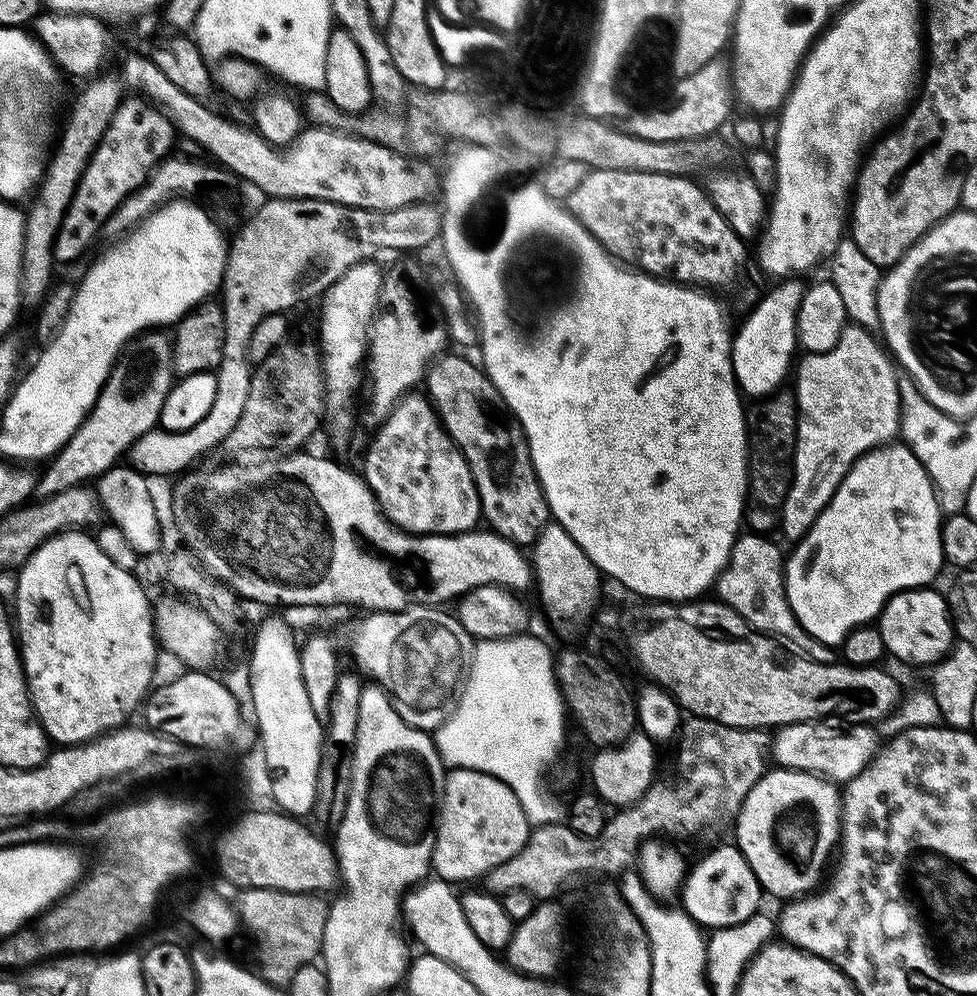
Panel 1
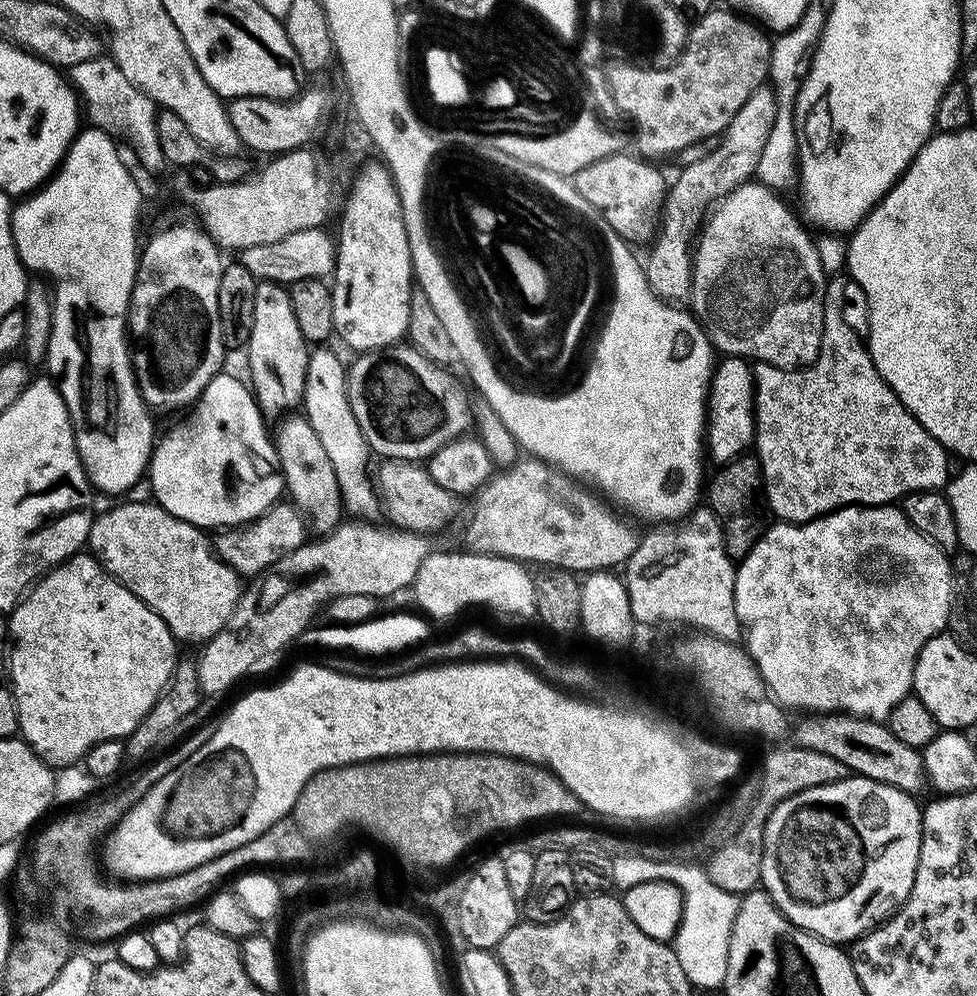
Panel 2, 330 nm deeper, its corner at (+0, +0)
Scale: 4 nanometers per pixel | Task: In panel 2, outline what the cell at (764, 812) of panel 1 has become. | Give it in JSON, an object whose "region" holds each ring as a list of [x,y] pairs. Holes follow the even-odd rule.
{"region":[[[849,774],[843,780],[833,784],[822,786],[810,786],[806,790],[796,792],[790,798],[778,802],[770,814],[770,818],[764,827],[764,845],[762,846],[762,866],[760,867],[760,884],[763,891],[776,903],[778,911],[790,921],[795,928],[801,928],[803,932],[810,932],[819,936],[822,940],[829,940],[831,944],[847,945],[858,940],[872,931],[878,924],[884,923],[901,904],[906,902],[910,890],[914,886],[914,874],[918,870],[918,850],[922,838],[921,805],[916,805],[917,797],[906,793],[900,788],[889,784],[883,784],[877,780],[871,780],[865,776]]]}

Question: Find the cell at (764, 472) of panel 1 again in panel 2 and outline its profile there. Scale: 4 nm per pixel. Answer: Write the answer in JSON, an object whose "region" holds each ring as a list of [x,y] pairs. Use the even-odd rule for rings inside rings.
{"region":[[[745,454],[728,461],[719,469],[716,477],[711,477],[706,488],[706,504],[722,521],[724,530],[724,549],[733,561],[743,560],[751,548],[760,541],[760,537],[768,531],[769,521],[760,517],[760,507],[765,507],[764,475],[760,472],[760,461],[755,455]]]}

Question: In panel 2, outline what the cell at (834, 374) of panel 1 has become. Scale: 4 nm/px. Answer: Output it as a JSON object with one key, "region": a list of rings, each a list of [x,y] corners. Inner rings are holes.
{"region":[[[832,278],[827,281],[827,292],[824,297],[824,333],[820,343],[820,356],[814,363],[806,368],[789,370],[787,368],[775,368],[769,364],[757,363],[754,368],[756,378],[756,439],[754,441],[754,455],[760,461],[760,472],[764,475],[764,494],[767,503],[772,504],[776,512],[781,512],[784,518],[812,518],[817,514],[834,512],[845,506],[888,506],[893,502],[903,501],[911,492],[934,492],[943,489],[949,483],[948,472],[949,453],[939,444],[927,430],[920,425],[918,418],[902,406],[898,394],[890,390],[890,386],[878,374],[878,370],[872,361],[872,355],[868,353],[865,341],[843,320],[844,308],[840,305],[839,296],[844,292],[844,284],[840,278]]]}

